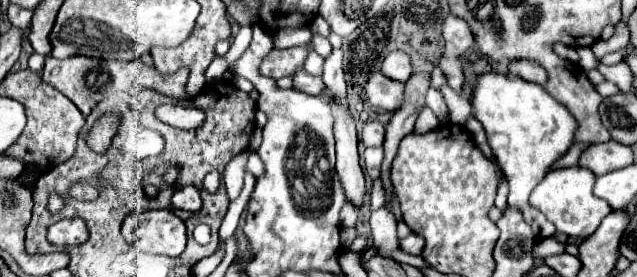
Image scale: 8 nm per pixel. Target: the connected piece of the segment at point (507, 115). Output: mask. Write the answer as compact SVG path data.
M486 72L476 76L470 104L472 116L484 126L494 158L508 178L508 206L516 206L524 214L524 220L532 226L538 240L552 238L556 234L554 226L544 218L540 210L530 206L528 196L546 176L550 164L556 162L572 146L576 120L542 86L500 72Z

